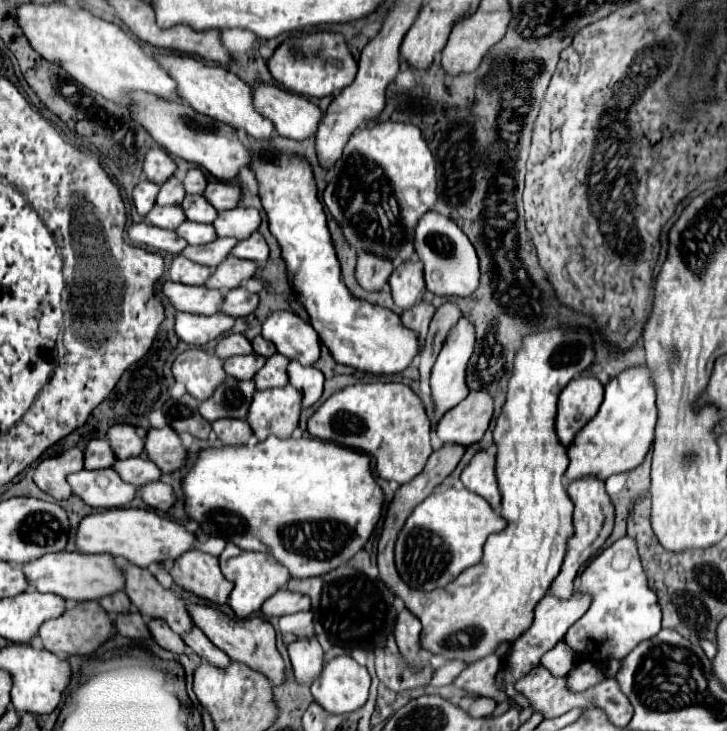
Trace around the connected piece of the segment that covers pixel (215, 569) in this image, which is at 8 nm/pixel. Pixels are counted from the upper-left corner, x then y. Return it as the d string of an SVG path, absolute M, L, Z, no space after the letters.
M198 549L178 557L170 569L174 583L192 595L206 599L214 605L224 605L232 585L220 573L218 559Z

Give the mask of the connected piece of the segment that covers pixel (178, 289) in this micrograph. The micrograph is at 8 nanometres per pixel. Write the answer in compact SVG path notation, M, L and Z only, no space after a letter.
M174 281L164 283L164 295L172 301L178 311L196 315L214 315L220 311L224 295L218 289L190 287Z

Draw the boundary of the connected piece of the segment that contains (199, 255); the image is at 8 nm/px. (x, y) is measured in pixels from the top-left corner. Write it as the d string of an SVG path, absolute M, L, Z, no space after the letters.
M216 239L210 245L202 245L202 247L186 247L182 251L184 257L188 257L194 263L200 265L208 265L208 267L218 267L228 255L230 251L238 245L238 239Z

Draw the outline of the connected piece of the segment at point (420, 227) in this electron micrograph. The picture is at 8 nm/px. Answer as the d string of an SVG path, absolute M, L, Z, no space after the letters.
M428 211L426 215L422 215L416 225L414 249L420 261L424 263L426 289L430 289L432 293L446 297L466 297L474 293L474 287L478 287L480 269L476 251L466 233L452 219L436 211Z

